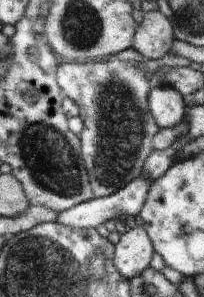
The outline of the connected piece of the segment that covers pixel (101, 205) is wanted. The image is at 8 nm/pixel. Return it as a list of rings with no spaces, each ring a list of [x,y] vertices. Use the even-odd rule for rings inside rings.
[[[143,171],[128,185],[103,198],[94,198],[60,212],[56,222],[71,228],[86,229],[112,219],[115,215],[139,215],[152,182],[143,177]]]

